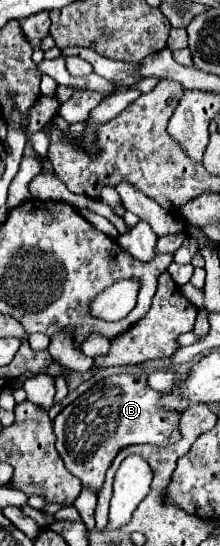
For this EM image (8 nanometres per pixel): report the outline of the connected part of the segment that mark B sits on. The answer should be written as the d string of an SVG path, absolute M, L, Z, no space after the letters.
M121 373L105 377L55 417L53 431L57 435L57 451L69 473L75 475L85 489L93 493L101 491L107 467L121 449L137 443L167 445L179 439L179 415L155 411L155 399L159 399L159 391L147 385L147 375Z

